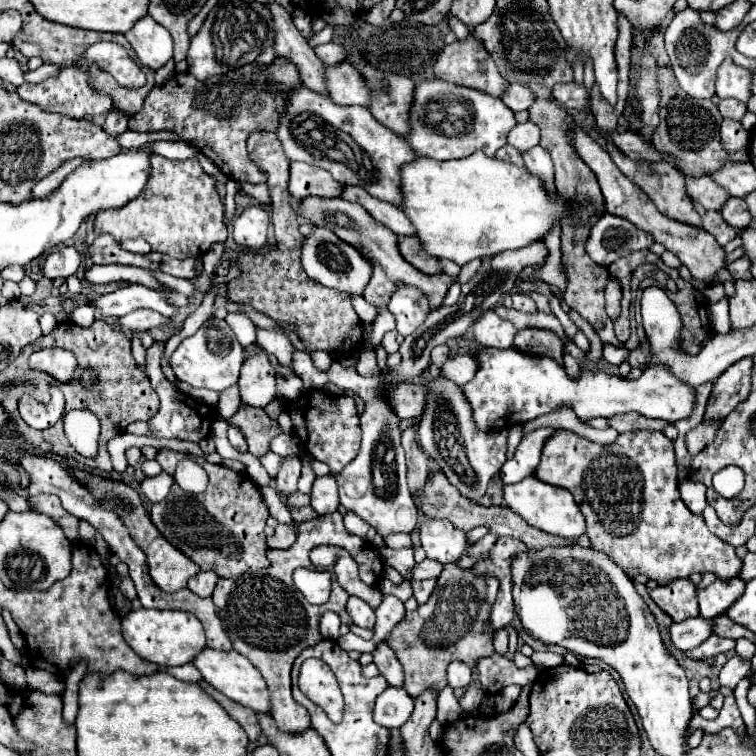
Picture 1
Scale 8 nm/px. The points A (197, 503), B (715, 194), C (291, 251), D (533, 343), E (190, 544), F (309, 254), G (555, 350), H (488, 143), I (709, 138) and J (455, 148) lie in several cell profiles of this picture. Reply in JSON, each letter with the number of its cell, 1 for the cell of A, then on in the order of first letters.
{"A":1,"B":2,"C":3,"D":4,"E":1,"F":5,"G":4,"H":6,"I":7,"J":6}

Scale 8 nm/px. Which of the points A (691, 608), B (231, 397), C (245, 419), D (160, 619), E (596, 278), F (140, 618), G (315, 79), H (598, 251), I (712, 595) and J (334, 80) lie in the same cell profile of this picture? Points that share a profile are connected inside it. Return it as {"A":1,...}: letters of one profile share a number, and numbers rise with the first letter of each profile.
{"A":1,"B":2,"C":3,"D":4,"E":5,"F":4,"G":6,"H":7,"I":8,"J":9}

